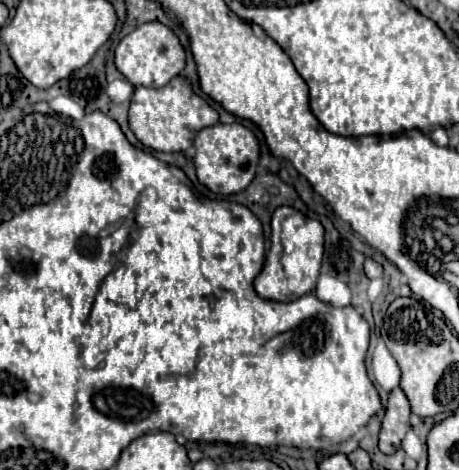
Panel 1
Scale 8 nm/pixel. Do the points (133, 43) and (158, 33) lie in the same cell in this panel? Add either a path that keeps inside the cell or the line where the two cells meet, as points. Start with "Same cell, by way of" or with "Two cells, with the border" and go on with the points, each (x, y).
Same cell, by way of (148, 44)

